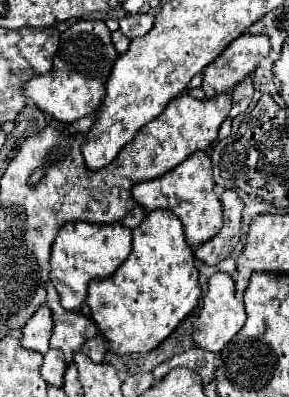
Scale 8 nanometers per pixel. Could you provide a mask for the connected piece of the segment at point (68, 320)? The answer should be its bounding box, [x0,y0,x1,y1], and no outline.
[44,282,98,364]

